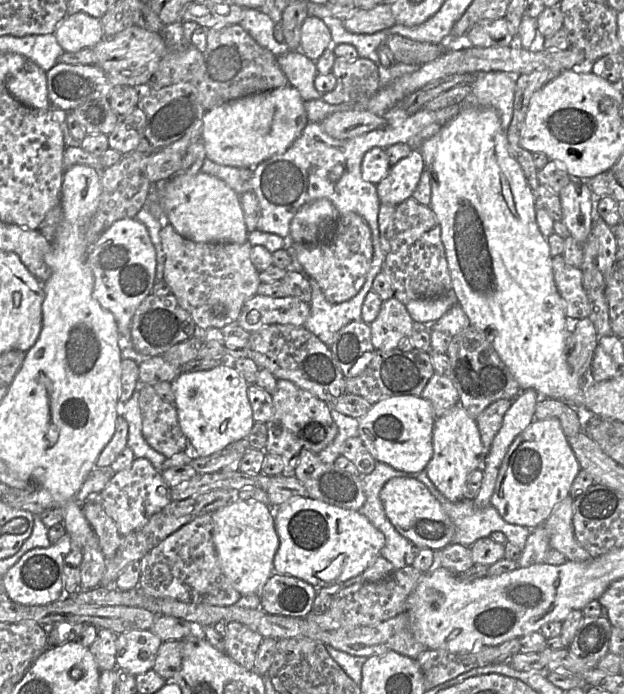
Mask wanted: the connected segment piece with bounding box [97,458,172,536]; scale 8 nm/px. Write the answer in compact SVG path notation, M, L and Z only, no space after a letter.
M137 458L130 467L113 474L107 486L97 495L97 500L122 536L143 527L152 515L172 501L170 487L163 480L161 472L145 458Z

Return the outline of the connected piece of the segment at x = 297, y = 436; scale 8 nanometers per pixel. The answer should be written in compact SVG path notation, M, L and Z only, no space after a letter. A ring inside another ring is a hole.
M279 379L272 397L274 414L266 423L268 440L264 450L266 453L277 454L286 461L286 469L282 475L295 477L300 453L308 450L319 454L336 438L338 426L331 416L330 404L289 380Z

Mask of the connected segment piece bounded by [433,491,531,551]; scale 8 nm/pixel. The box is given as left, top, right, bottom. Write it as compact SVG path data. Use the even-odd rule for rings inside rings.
M433 491L433 496L456 527L452 543L470 547L478 539L489 537L492 532L502 532L508 542L523 551L531 529L506 522L491 504L478 508L470 499L451 502L438 491Z

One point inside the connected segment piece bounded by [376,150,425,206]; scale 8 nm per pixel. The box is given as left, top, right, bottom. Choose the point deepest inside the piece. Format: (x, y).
(402, 179)

